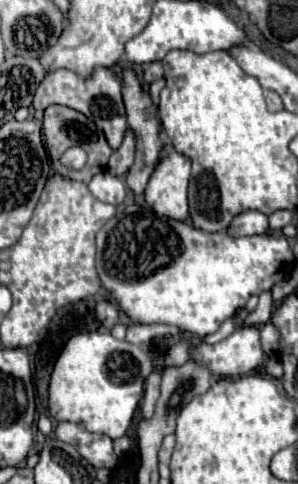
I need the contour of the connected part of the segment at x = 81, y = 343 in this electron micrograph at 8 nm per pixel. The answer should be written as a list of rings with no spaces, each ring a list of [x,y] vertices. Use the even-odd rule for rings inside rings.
[[[105,331],[77,333],[67,341],[65,349],[55,361],[55,369],[49,381],[49,413],[55,421],[71,421],[83,425],[83,429],[87,429],[89,433],[103,433],[111,439],[119,439],[131,425],[133,413],[143,395],[143,383],[151,375],[151,371],[155,371],[155,363],[151,361],[147,349],[119,341]]]

